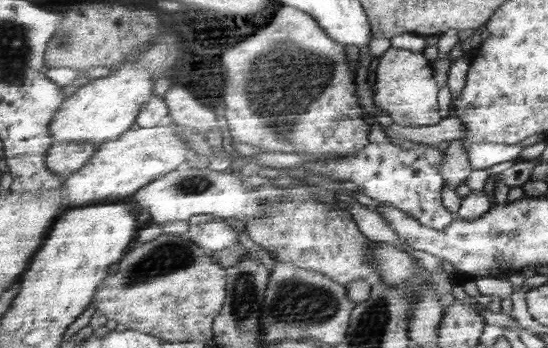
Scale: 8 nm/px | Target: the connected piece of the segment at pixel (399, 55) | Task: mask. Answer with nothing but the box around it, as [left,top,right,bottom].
[374,47,443,127]

